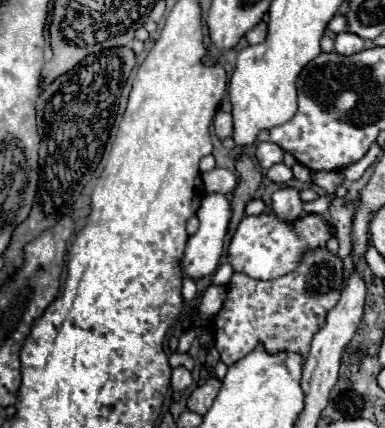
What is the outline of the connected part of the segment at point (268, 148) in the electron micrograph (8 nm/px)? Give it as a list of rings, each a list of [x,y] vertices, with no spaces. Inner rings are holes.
[[[259,142],[255,156],[257,156],[261,168],[265,168],[265,170],[271,168],[273,164],[283,162],[283,150],[277,144],[271,144],[271,142]]]

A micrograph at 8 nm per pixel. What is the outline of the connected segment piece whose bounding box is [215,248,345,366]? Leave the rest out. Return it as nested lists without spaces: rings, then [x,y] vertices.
[[[325,248],[307,252],[291,274],[269,282],[233,274],[227,286],[225,304],[215,316],[215,348],[221,362],[229,366],[241,360],[241,356],[247,356],[259,342],[263,342],[269,352],[293,350],[307,356],[317,328],[325,324],[325,312],[337,304],[343,286],[343,264],[339,256]]]

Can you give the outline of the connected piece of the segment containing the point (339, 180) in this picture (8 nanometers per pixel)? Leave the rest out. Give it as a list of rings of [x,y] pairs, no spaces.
[[[313,171],[312,183],[323,188],[327,193],[333,194],[337,187],[343,183],[345,176],[338,171]]]

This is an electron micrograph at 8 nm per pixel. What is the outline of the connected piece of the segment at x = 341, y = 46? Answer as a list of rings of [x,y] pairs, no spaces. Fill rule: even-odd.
[[[343,32],[335,38],[335,52],[341,56],[353,56],[361,50],[365,50],[367,42],[361,40],[359,36],[353,36],[351,32]]]

